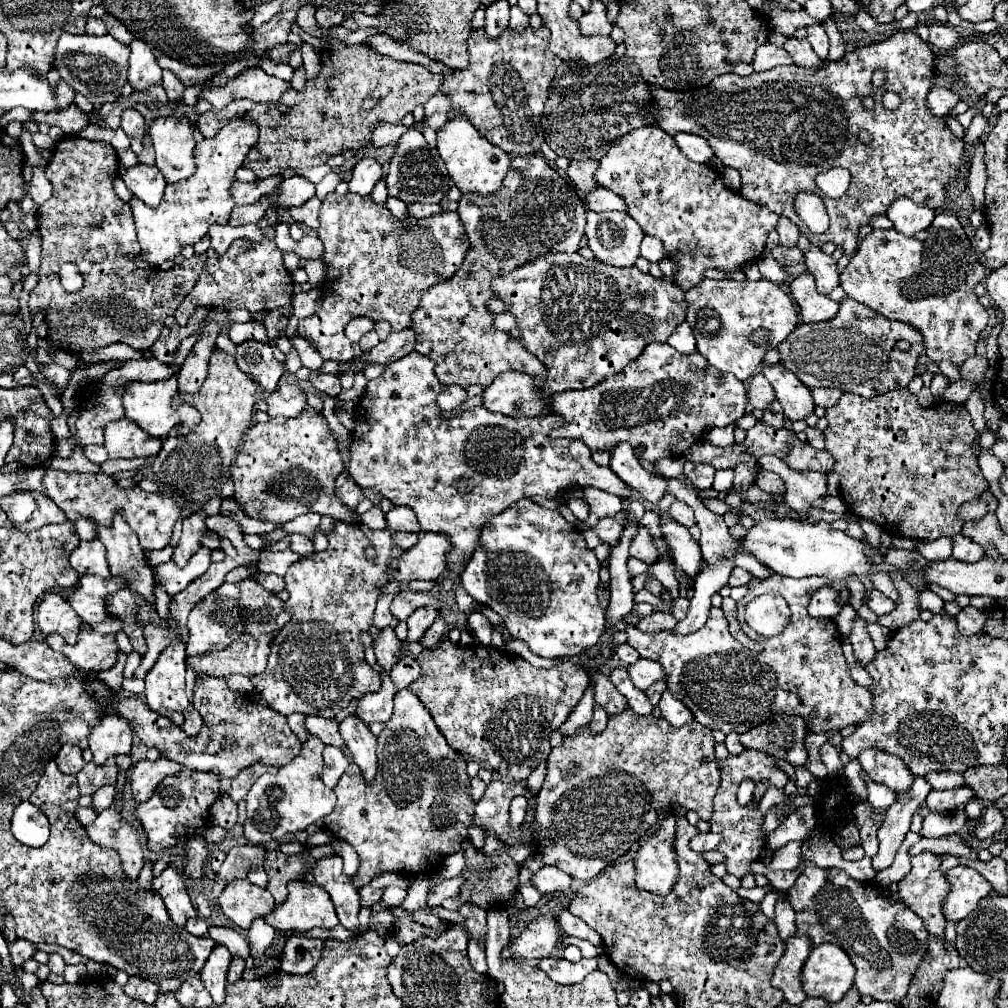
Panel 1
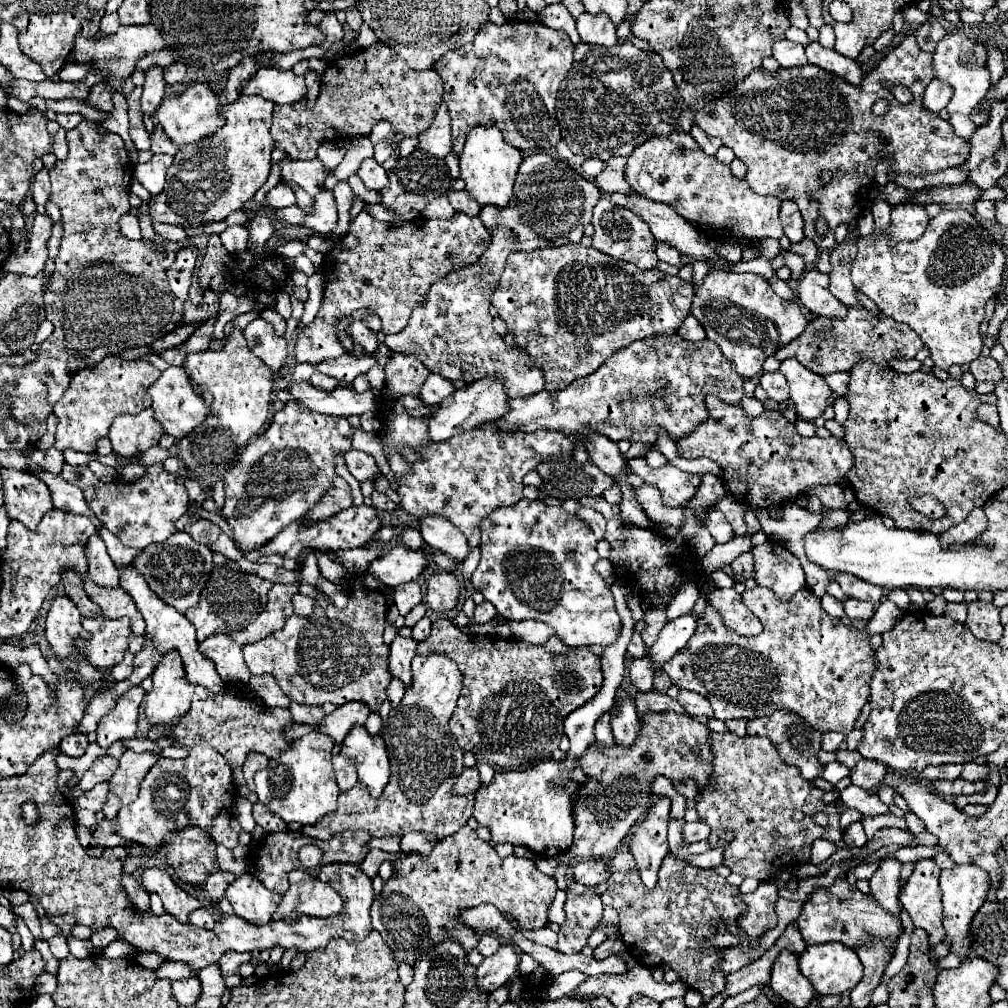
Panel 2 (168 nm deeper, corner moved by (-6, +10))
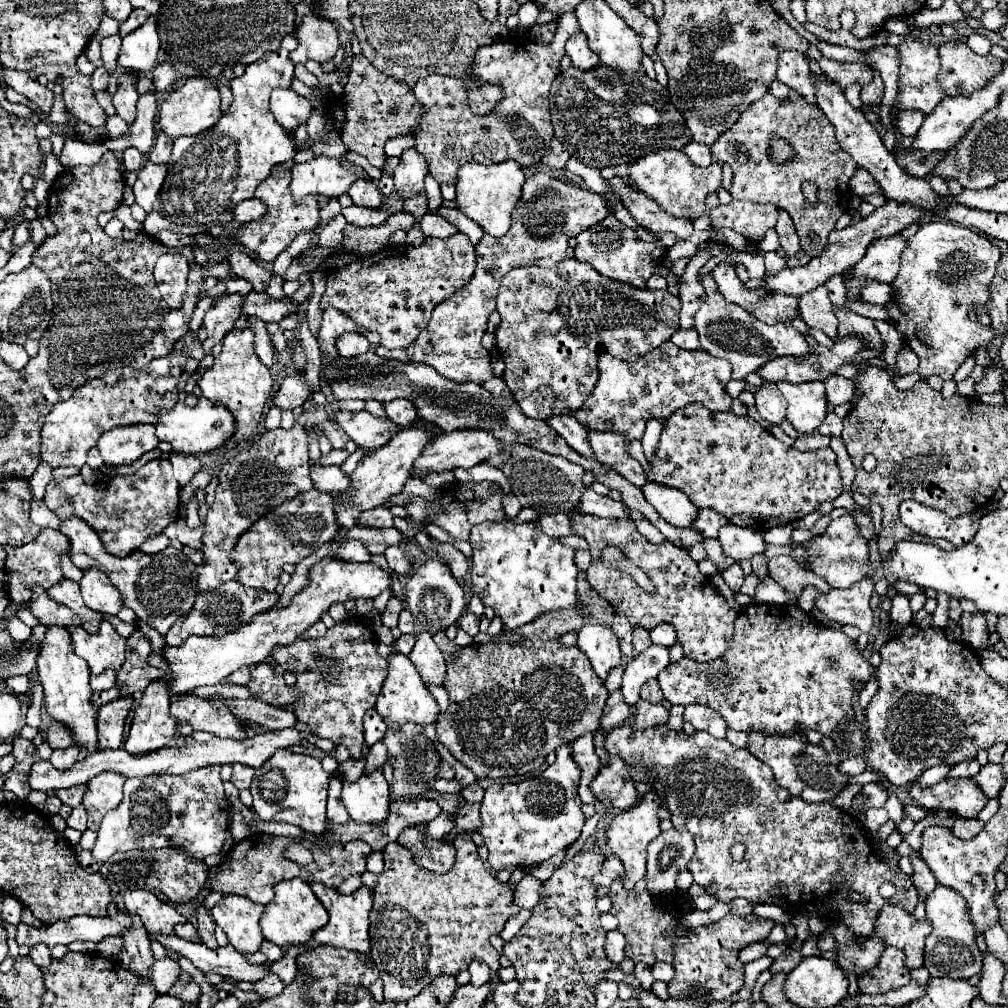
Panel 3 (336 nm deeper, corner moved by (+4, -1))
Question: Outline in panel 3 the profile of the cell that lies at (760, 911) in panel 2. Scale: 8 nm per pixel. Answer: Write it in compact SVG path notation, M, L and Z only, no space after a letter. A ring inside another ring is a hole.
M726 914L720 922L700 926L692 930L692 936L680 936L674 942L674 978L668 982L670 998L710 998L716 1002L728 1000L744 986L744 964L738 960L738 952L750 942L766 940L774 920L756 918L746 922L734 914Z

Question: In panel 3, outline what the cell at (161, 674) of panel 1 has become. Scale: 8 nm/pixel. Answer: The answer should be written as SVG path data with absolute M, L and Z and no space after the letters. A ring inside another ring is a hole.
M154 680L142 694L130 726L124 750L130 754L150 754L172 744L176 720L170 716L170 694L162 680Z

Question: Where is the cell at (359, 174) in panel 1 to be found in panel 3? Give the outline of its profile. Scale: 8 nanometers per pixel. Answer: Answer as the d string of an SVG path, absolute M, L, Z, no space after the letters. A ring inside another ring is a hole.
M358 180L350 186L348 190L352 202L356 206L364 206L364 208L380 208L382 204L382 194L378 190L378 186L372 180Z

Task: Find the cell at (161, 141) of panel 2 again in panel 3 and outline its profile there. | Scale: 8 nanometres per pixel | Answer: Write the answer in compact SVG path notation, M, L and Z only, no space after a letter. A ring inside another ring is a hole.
M160 132L158 138L156 138L154 148L148 154L148 158L152 162L168 162L170 156L172 156L172 144L174 144L174 140L170 140L164 132Z

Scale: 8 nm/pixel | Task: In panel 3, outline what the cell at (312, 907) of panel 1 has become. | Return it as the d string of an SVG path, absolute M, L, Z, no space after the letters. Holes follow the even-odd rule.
M298 878L278 882L274 886L274 900L264 906L264 914L260 918L262 932L268 942L276 946L286 946L286 944L306 944L312 940L314 932L320 930L328 920L326 908L320 904L320 900L314 896L310 890L310 884Z

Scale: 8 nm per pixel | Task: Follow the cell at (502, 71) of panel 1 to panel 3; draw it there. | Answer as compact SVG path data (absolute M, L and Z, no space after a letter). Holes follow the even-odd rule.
M568 12L568 14L560 16L560 24L558 24L558 30L554 34L554 40L548 46L540 46L532 40L512 38L512 40L506 40L506 42L496 42L496 44L478 48L474 64L470 68L474 78L478 78L478 82L482 82L482 84L496 82L496 84L504 86L504 100L496 106L494 114L484 116L484 118L470 112L464 80L450 78L450 76L440 76L440 74L432 74L432 76L426 76L426 78L418 80L418 84L412 90L414 90L416 100L428 112L422 116L422 120L418 124L418 132L414 132L414 138L416 138L414 148L426 158L426 162L430 166L430 174L436 178L436 182L454 184L458 168L466 162L496 164L496 162L504 162L504 160L514 160L524 168L534 166L534 164L540 162L544 152L550 148L550 140L554 136L552 122L550 122L550 86L552 86L554 78L560 72L558 62L564 56L564 44L570 36L574 36L574 32L580 32L578 18L574 16L574 12Z

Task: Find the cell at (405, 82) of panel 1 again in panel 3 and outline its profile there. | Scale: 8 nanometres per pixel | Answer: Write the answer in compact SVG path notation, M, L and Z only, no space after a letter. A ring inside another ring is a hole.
M362 54L354 56L350 80L346 84L344 94L336 98L336 106L340 106L346 112L346 122L342 124L342 130L340 130L340 138L346 144L346 148L366 156L370 164L380 170L384 168L384 162L386 162L386 154L384 154L386 140L398 134L414 132L418 128L420 118L426 112L414 100L412 88L376 70L368 62L368 58Z

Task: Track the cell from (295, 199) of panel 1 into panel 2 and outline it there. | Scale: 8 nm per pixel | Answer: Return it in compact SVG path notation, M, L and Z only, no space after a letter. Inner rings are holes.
M278 183L268 195L268 205L270 207L276 207L276 209L282 209L282 207L290 207L296 203L296 195L292 191L292 187L288 183Z

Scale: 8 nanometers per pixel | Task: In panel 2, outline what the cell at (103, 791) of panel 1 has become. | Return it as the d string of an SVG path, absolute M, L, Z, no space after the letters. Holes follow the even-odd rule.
M100 783L98 787L86 791L82 797L74 801L74 809L90 809L90 811L100 811L104 807L104 801L108 799L108 783Z

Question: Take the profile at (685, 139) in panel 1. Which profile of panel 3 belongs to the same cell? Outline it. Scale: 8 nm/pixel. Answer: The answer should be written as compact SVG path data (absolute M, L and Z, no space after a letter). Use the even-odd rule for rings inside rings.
M690 142L682 152L700 168L708 168L712 164L712 152L710 152L710 146L706 146L706 144Z

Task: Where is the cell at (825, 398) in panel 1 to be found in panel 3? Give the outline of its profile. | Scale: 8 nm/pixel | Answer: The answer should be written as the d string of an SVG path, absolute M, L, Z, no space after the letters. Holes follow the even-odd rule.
M830 376L826 378L826 396L828 402L838 406L838 404L850 404L854 398L854 386L856 382L850 378L842 378L842 376Z

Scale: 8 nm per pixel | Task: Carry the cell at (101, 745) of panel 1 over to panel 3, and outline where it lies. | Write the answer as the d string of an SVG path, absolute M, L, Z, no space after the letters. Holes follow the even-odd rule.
M118 698L102 706L98 712L98 742L100 748L120 748L126 716L132 708L132 698Z

